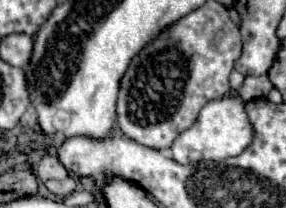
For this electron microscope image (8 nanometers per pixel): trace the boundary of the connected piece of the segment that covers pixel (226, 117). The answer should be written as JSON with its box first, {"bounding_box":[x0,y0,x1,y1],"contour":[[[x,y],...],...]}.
{"bounding_box":[170,96,254,164],"contour":[[[228,96],[228,98],[208,102],[200,110],[194,124],[172,142],[170,152],[178,164],[196,164],[200,160],[220,162],[220,160],[226,160],[244,152],[244,148],[252,142],[252,136],[254,132],[244,112],[244,102],[238,96]]]}

